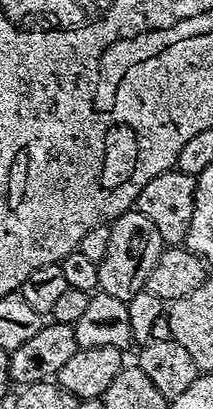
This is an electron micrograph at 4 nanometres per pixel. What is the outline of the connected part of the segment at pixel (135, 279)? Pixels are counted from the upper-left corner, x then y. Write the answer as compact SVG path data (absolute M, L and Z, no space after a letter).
M129 211L117 217L110 225L110 247L106 247L106 259L99 261L99 292L114 296L118 300L130 302L134 295L145 292L150 271L154 271L154 263L158 263L166 246L162 235L158 235L158 227L146 219L139 211Z

